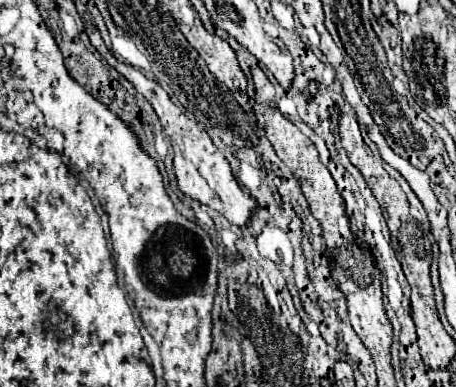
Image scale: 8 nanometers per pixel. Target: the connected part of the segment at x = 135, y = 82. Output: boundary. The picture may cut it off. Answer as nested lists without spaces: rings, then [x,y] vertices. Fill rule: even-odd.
[[[91,27],[89,31],[89,39],[91,39],[91,45],[105,57],[105,61],[115,67],[155,109],[155,113],[159,115],[161,119],[161,125],[163,125],[163,131],[167,133],[167,137],[171,139],[173,143],[173,151],[175,151],[175,175],[177,175],[177,183],[179,183],[179,189],[189,195],[191,199],[203,203],[203,205],[209,205],[211,209],[219,211],[223,217],[229,219],[231,225],[237,225],[237,227],[247,227],[249,225],[249,219],[251,215],[259,209],[259,203],[249,195],[245,193],[237,179],[233,177],[233,171],[231,171],[231,165],[229,161],[223,157],[223,153],[213,145],[211,137],[199,129],[199,125],[195,121],[191,121],[171,99],[169,95],[165,93],[165,89],[161,89],[161,85],[153,79],[147,79],[141,71],[137,71],[135,67],[127,65],[127,63],[121,63],[117,61],[111,51],[105,47],[99,31],[95,27]]]

